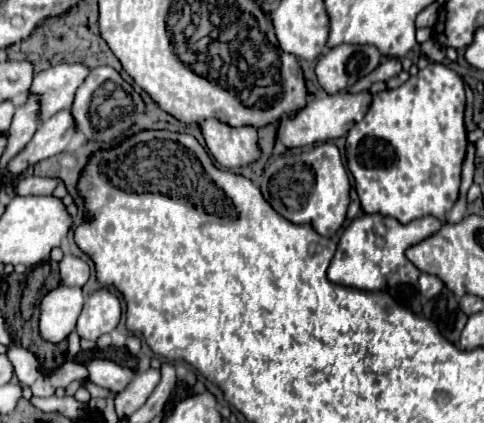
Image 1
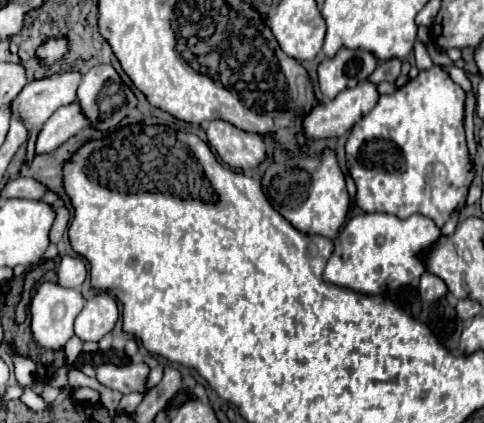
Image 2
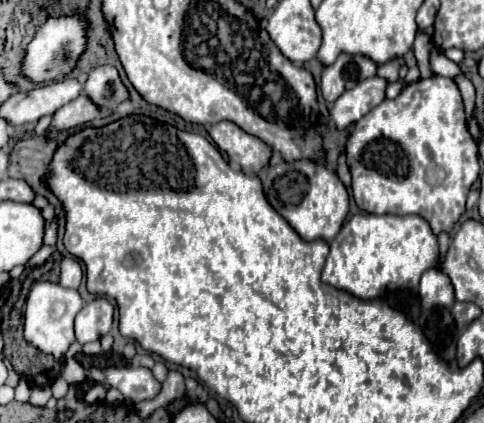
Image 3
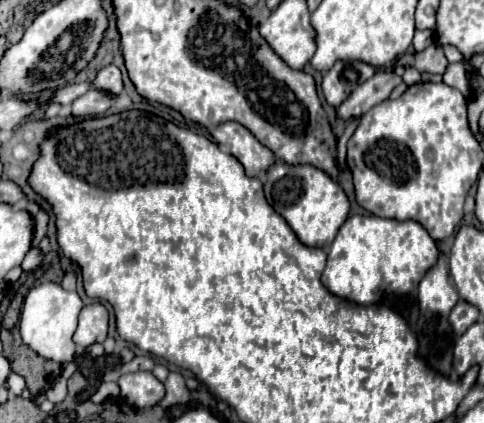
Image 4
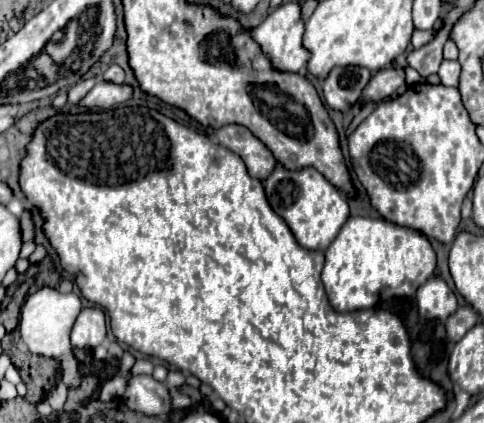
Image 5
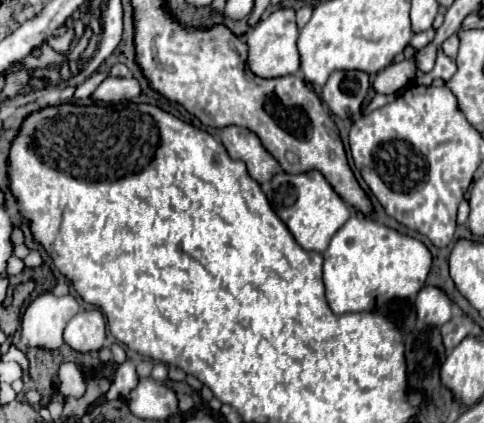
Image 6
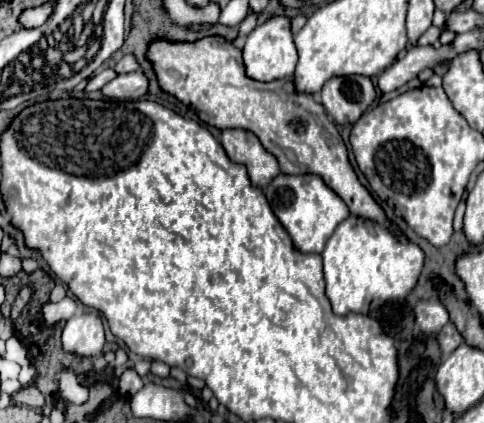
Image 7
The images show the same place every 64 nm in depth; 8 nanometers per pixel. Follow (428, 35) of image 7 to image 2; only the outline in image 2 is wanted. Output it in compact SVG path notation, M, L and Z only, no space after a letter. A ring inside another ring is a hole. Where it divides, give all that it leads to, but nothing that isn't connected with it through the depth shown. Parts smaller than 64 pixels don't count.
M416 42L414 52L416 52L416 66L418 66L418 69L428 70L432 66L432 60L430 60L430 56L426 52L426 46L422 42Z

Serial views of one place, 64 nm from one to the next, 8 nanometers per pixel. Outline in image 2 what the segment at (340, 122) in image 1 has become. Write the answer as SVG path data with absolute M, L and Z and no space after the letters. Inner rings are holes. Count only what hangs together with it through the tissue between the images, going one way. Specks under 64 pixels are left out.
M360 82L356 88L348 88L328 102L316 102L302 120L302 134L306 140L344 136L376 106L376 102L376 86Z

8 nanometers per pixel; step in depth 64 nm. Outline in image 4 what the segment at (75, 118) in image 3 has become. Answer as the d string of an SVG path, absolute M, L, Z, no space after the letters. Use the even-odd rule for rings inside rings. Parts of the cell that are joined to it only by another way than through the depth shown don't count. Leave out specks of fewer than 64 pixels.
M90 88L84 96L76 98L72 102L72 116L74 118L96 118L100 116L106 108L110 108L114 104L114 98L110 94L98 92L94 88Z

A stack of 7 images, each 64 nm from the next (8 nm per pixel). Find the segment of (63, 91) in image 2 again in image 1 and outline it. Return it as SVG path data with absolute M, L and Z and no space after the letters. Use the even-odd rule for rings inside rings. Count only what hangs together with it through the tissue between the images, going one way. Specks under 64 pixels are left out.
M74 62L74 64L52 66L52 68L38 72L34 76L30 92L40 94L40 104L42 104L40 118L42 118L42 122L48 120L50 116L54 116L56 112L72 106L74 92L86 80L88 72L90 72L88 66Z

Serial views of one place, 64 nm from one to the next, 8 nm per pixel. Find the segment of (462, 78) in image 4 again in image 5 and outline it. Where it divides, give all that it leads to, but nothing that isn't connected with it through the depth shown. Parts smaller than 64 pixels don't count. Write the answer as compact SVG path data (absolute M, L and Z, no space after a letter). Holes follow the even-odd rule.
M444 60L442 66L440 66L440 70L438 70L438 76L442 78L442 84L444 84L444 86L454 86L454 88L458 88L458 84L460 84L460 72L462 72L460 62Z

